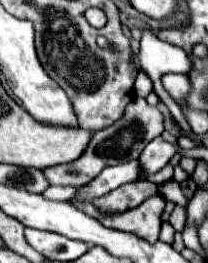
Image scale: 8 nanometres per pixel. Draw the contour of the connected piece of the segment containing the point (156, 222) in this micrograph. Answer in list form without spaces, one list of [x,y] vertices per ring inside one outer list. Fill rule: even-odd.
[[[154,194],[154,196],[146,198],[138,208],[132,208],[132,210],[126,210],[120,214],[100,214],[100,210],[92,206],[92,202],[84,202],[84,204],[76,204],[76,206],[80,210],[86,210],[86,214],[98,218],[108,228],[132,232],[148,242],[156,242],[158,234],[160,234],[160,224],[162,224],[160,216],[166,208],[166,198],[162,194]]]

